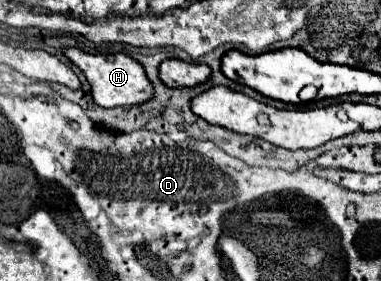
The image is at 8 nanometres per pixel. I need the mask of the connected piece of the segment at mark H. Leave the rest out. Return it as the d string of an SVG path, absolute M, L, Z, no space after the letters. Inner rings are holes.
M67 47L63 49L65 57L69 57L71 63L75 63L83 75L87 77L87 83L91 87L93 101L101 107L127 107L127 105L141 105L153 97L153 85L147 79L143 67L123 53L97 54L85 53L77 47Z

